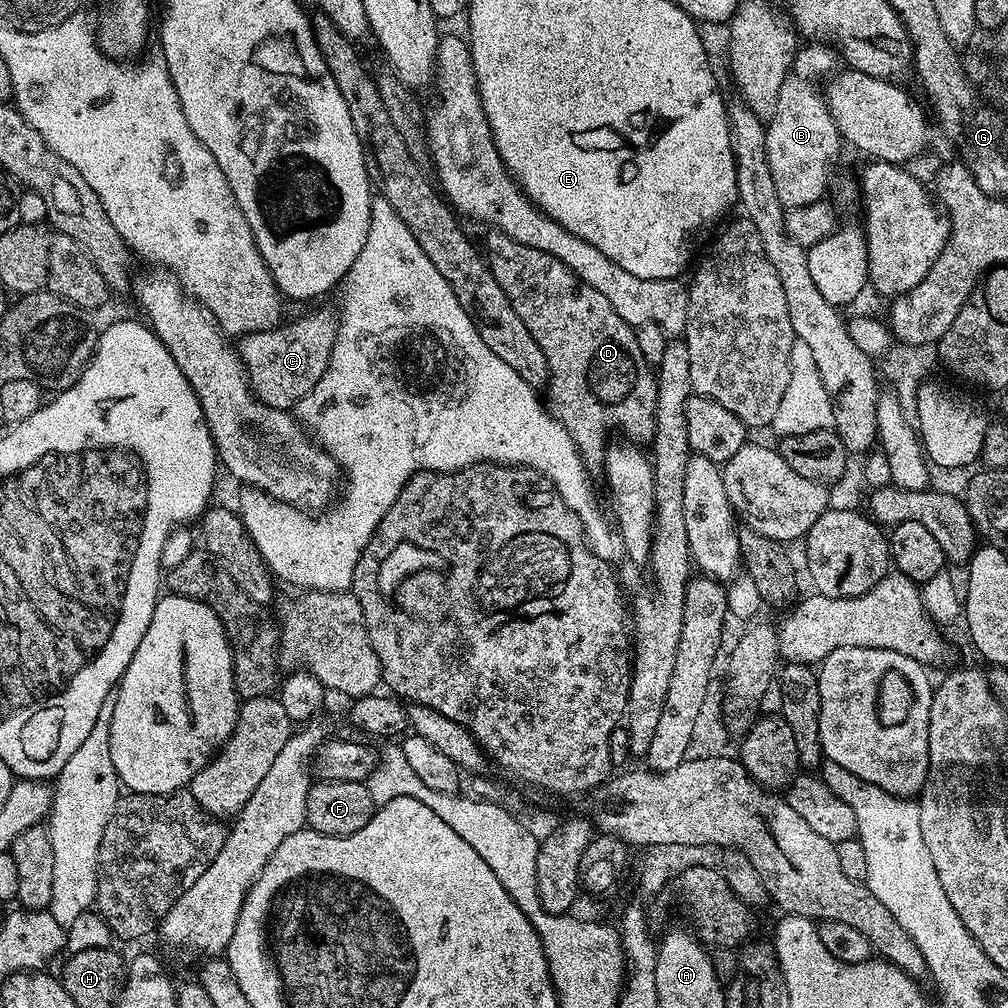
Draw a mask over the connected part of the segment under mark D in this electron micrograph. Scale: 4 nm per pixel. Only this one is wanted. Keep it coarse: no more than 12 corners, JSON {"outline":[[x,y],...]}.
{"outline":[[489,233],[590,470],[656,429],[636,328],[558,258]]}

